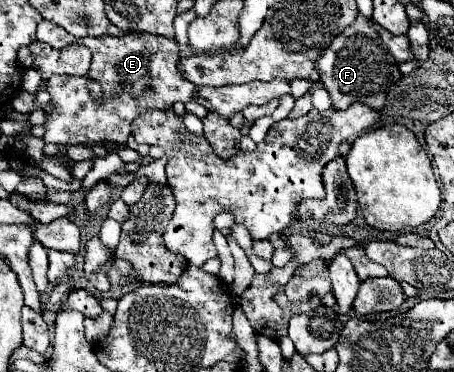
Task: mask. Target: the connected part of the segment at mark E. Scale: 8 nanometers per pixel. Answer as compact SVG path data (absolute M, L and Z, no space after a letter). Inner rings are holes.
M41 20L37 26L37 40L47 42L53 48L67 44L85 44L93 52L93 62L87 78L53 76L47 80L47 92L55 110L47 114L45 142L53 144L83 144L83 142L117 142L125 144L131 134L131 122L143 110L165 110L179 102L195 100L195 86L181 78L177 60L179 48L175 40L163 36L99 36L99 38L75 38L53 22ZM83 80L97 80L103 88L103 102L95 102L89 90L83 90Z

